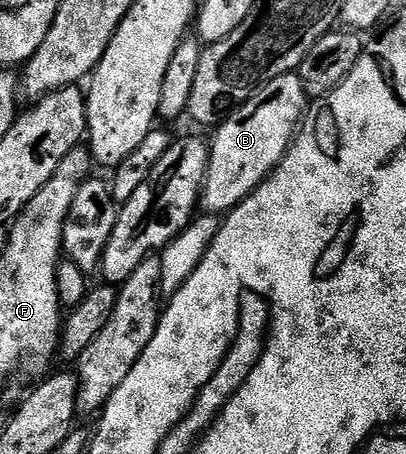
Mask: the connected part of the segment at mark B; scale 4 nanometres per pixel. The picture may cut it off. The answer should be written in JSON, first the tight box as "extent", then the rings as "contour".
{"extent":[200,73,307,217],"contour":[[[296,73],[268,81],[245,103],[237,104],[218,124],[214,140],[209,140],[210,160],[200,196],[201,210],[222,217],[244,202],[285,157],[307,110],[304,85],[300,85]]]}

